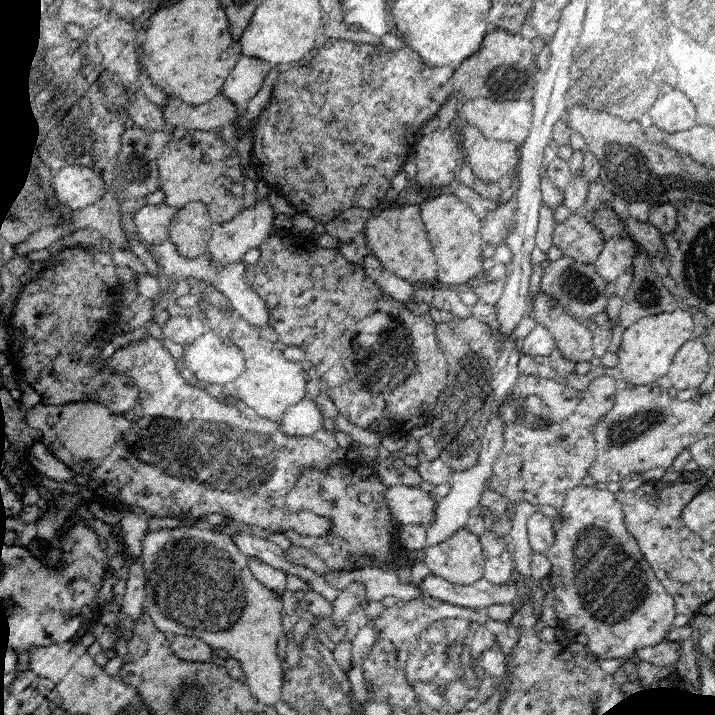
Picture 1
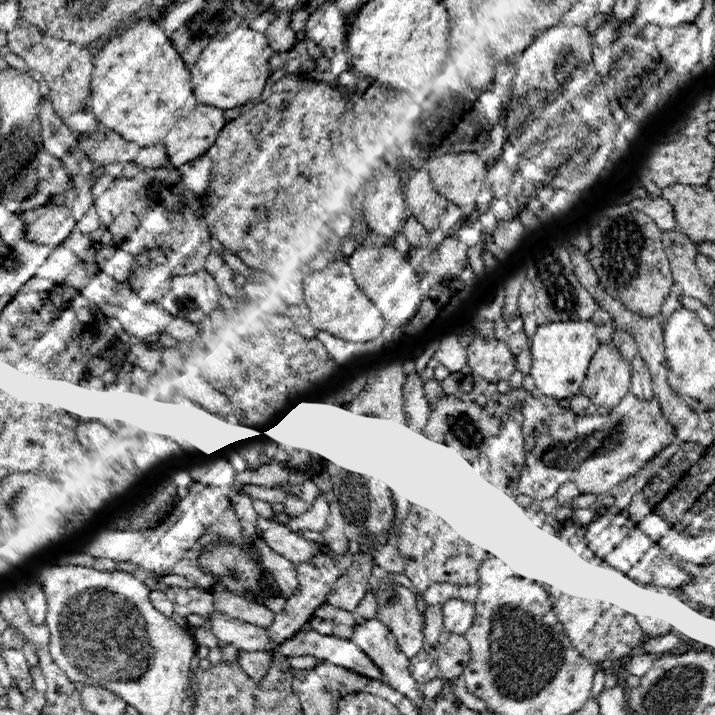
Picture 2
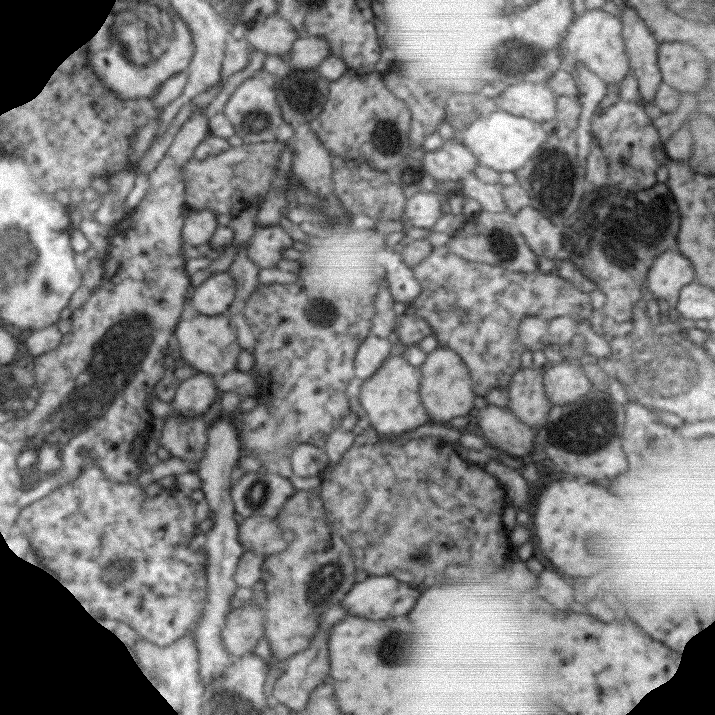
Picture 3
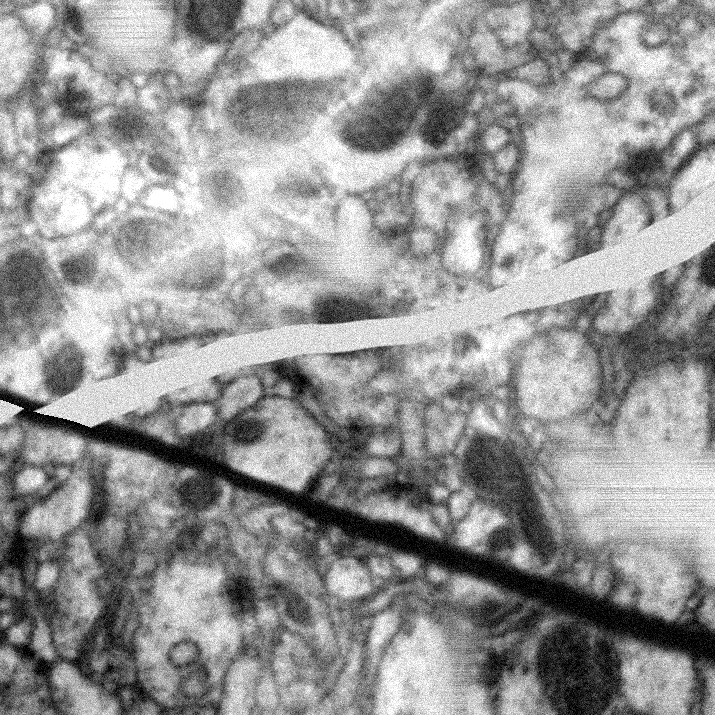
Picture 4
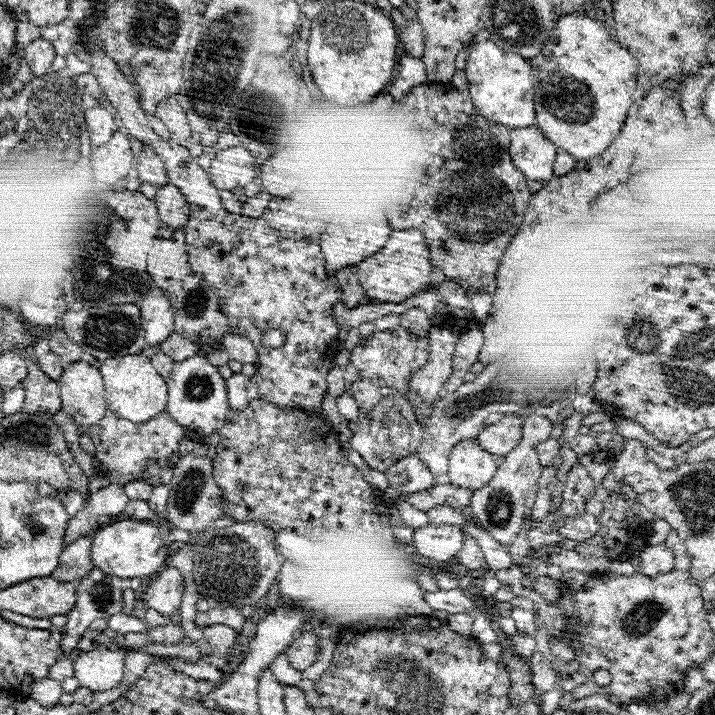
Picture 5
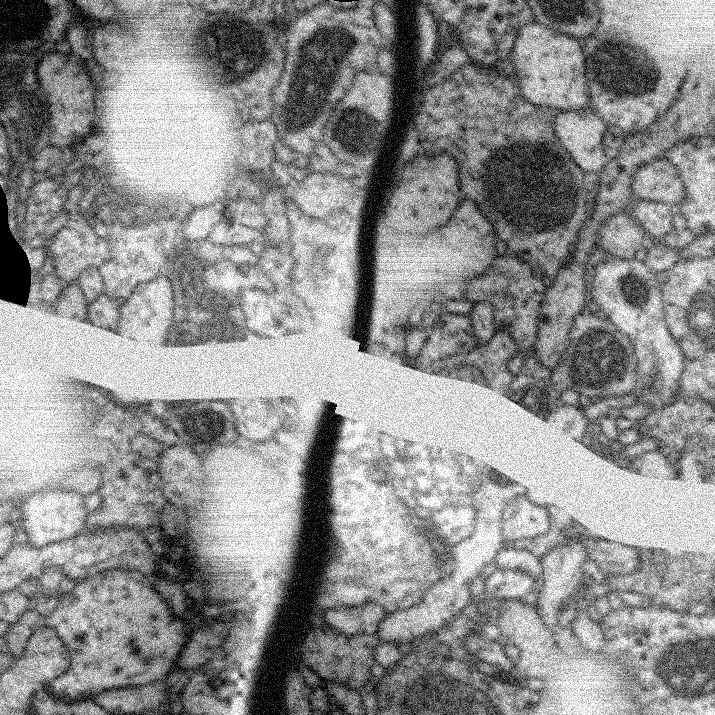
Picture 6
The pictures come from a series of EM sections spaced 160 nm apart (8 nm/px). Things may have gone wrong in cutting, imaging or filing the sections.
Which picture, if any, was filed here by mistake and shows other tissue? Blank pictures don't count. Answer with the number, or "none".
4

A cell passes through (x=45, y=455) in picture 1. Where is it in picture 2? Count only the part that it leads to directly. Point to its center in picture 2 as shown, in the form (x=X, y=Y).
(x=104, y=634)

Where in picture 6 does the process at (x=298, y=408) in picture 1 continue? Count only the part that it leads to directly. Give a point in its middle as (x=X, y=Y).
(x=455, y=524)

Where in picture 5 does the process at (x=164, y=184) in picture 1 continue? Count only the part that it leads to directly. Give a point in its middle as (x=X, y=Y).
(x=655, y=132)

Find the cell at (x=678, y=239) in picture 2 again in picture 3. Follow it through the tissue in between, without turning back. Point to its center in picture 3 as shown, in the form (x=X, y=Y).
(x=641, y=46)

